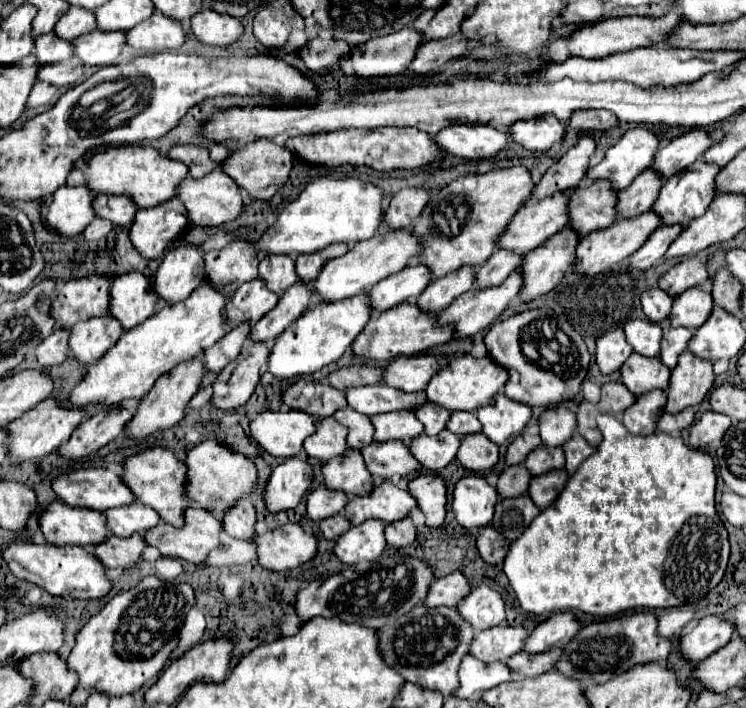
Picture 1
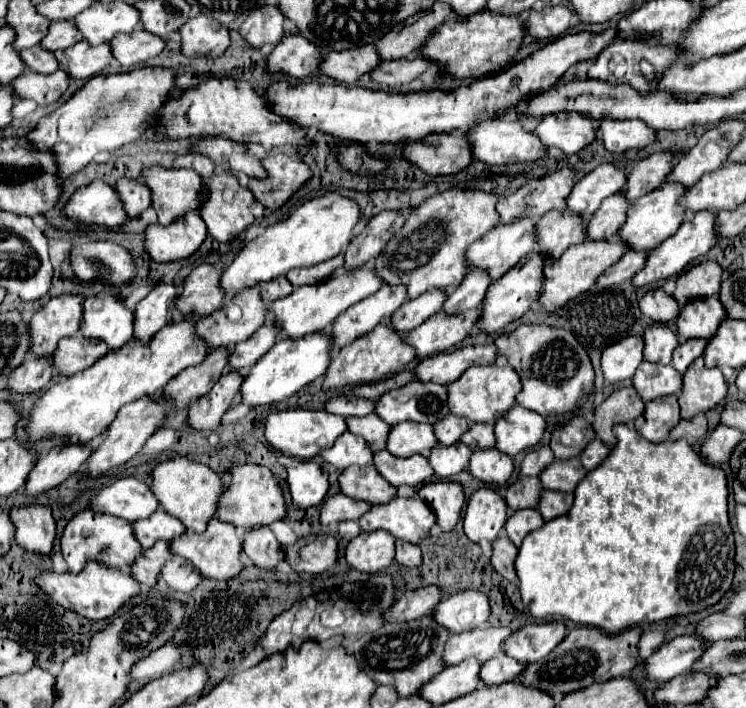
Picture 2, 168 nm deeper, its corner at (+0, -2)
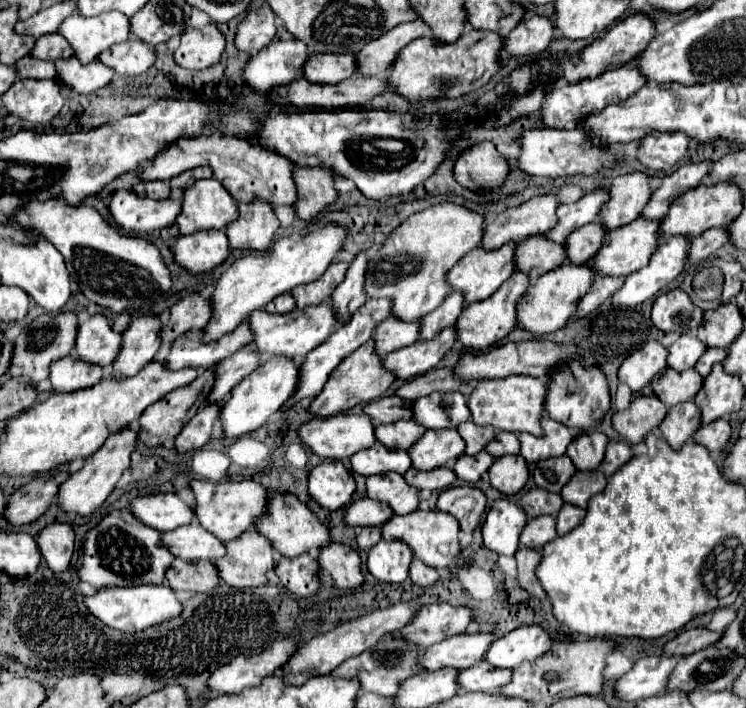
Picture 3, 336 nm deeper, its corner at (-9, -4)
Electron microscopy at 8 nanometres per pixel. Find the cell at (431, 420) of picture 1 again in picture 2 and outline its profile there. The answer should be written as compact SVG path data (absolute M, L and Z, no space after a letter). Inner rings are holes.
M449 414L447 420L441 420L441 424L435 424L435 432L437 432L437 438L441 440L443 446L449 446L449 444L457 444L461 440L461 436L471 428L469 420L467 418L459 418L459 416L453 416Z

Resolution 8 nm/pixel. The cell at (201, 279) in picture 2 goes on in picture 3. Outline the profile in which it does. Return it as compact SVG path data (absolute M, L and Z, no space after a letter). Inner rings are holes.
M192 292L170 308L170 318L162 326L162 340L176 340L188 330L202 330L210 320L210 298Z

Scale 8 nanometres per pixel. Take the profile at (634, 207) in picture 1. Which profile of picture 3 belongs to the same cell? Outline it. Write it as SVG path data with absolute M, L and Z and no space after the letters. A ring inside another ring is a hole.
M592 222L574 230L566 238L568 260L574 264L584 264L588 258L594 258L594 254L598 254L598 248L602 248L604 234L608 234L608 230L600 222Z

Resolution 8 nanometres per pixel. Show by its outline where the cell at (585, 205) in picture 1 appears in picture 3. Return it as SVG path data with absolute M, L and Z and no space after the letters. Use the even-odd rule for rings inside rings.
M534 234L520 242L516 248L516 268L520 268L530 278L538 278L566 260L566 250L562 244L550 242L544 234Z

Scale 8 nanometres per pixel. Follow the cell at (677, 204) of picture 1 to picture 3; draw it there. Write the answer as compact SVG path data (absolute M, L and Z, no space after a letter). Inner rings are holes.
M638 216L634 222L620 226L618 230L610 230L604 238L602 250L588 262L588 266L598 274L598 276L626 276L632 274L634 270L640 270L650 262L650 254L658 248L660 240L660 220L652 220L646 216Z

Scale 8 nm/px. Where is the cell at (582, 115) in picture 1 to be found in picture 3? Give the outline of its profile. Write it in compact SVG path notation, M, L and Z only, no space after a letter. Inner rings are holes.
M650 132L636 146L636 158L654 172L670 170L684 158L688 138L682 132Z

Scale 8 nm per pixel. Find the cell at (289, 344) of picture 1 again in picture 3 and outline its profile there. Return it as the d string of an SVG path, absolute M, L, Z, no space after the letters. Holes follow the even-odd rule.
M270 358L264 364L260 364L250 376L244 378L242 384L238 384L232 390L230 400L224 402L220 412L224 436L238 438L246 432L260 428L274 412L278 412L284 406L284 402L288 402L294 396L298 382L300 382L300 366L296 366L296 362L290 362L290 358Z

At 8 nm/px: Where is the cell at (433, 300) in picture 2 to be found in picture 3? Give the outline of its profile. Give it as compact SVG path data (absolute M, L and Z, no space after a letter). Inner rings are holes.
M386 318L378 324L374 334L378 354L388 354L402 346L410 346L410 342L418 340L418 322L398 322L398 318Z

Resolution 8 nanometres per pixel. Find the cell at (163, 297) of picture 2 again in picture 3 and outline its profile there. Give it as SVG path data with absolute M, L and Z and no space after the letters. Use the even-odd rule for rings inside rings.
M138 314L132 318L124 332L122 350L114 362L112 374L118 378L138 374L148 362L154 360L160 348L160 316Z

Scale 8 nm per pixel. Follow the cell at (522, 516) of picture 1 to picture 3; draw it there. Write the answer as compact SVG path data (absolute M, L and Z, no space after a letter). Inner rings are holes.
M542 516L542 518L530 518L526 528L520 534L520 546L540 550L546 542L554 540L556 534L556 520L552 516Z

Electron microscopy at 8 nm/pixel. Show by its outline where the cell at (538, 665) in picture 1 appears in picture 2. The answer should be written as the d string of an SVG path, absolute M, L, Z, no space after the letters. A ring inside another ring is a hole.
M499 652L497 656L493 656L485 664L481 664L479 678L487 686L505 684L505 682L515 680L517 678L517 672L521 672L521 668L525 668L525 666L519 664L517 660L513 660L511 656L505 656L503 652Z

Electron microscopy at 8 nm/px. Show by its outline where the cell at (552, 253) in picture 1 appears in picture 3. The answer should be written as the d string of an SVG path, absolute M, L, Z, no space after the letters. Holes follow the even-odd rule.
M514 272L502 286L500 290L494 292L494 296L482 300L482 302L474 302L470 306L466 306L466 310L460 314L456 326L458 326L458 338L466 348L474 348L474 350L486 350L490 346L494 346L496 342L500 342L502 338L506 338L514 328L516 328L516 306L518 306L518 298L522 298L522 294L526 294L526 290L532 286L532 280L526 278L526 274L522 272Z

